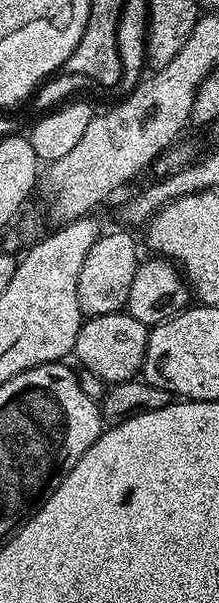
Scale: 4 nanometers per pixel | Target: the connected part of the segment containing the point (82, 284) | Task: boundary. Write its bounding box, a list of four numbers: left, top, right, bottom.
[77,231,141,317]

